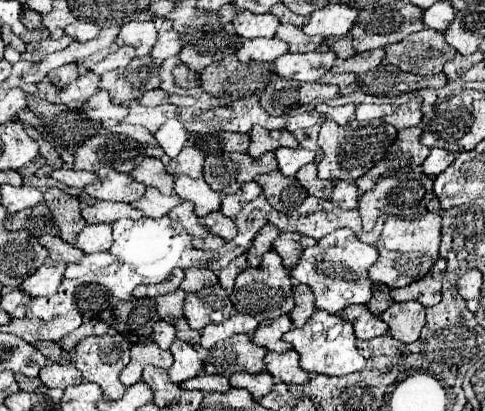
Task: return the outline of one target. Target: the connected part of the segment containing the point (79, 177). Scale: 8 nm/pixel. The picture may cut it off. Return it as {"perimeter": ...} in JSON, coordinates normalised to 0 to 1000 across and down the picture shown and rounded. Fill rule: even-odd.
{"perimeter":[[[115,411],[115,416],[107,416],[107,431],[140,455],[177,455],[202,436],[198,421],[153,416],[153,411]]]}

